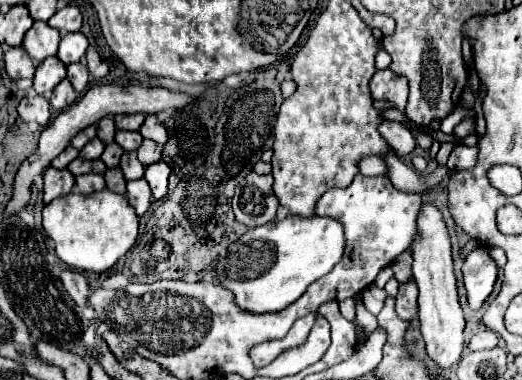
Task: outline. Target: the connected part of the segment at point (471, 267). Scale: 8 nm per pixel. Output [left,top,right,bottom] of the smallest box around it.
[463,246,497,310]

